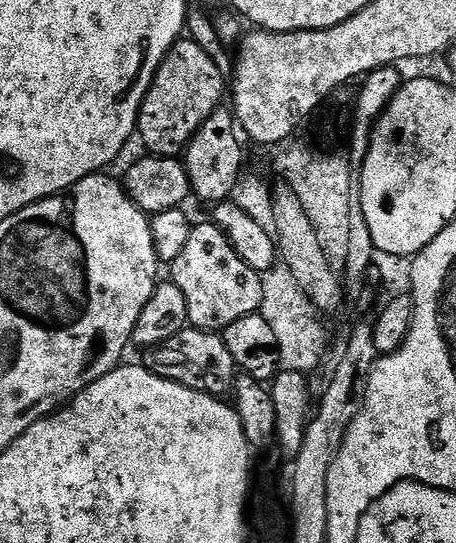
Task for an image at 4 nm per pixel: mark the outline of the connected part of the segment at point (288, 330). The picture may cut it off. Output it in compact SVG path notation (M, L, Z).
M283 263L261 274L261 283L262 303L258 314L272 327L274 335L283 339L280 344L279 368L283 372L307 374L319 365L326 343L316 309L305 299L305 293L294 282L294 275Z

